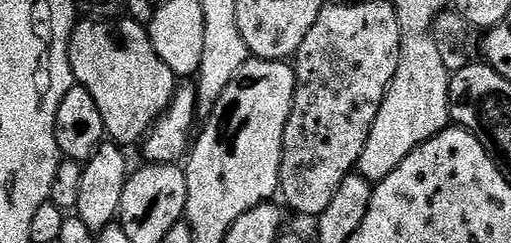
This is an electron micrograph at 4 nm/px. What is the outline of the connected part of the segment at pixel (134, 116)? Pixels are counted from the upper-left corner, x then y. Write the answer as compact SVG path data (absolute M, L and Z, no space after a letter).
M122 17L112 23L78 22L69 42L69 60L76 86L91 93L95 105L99 105L99 117L103 117L106 136L125 149L129 149L132 143L140 144L148 136L154 123L173 102L173 92L179 86L178 76L173 75L171 69L163 65L159 53L155 53L148 30L129 18Z

